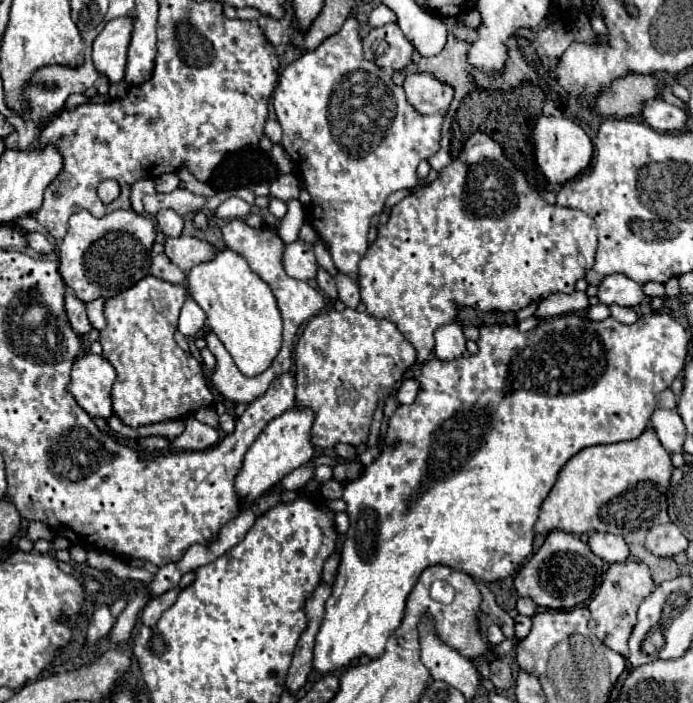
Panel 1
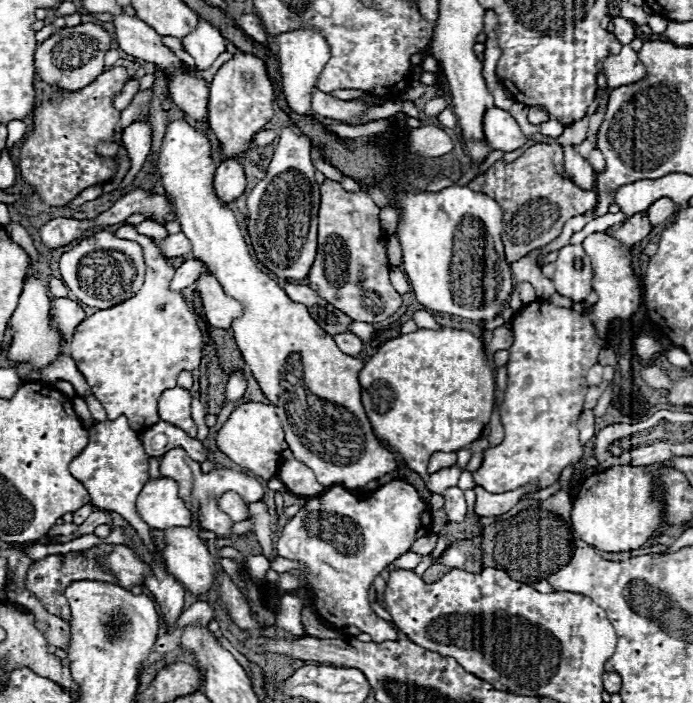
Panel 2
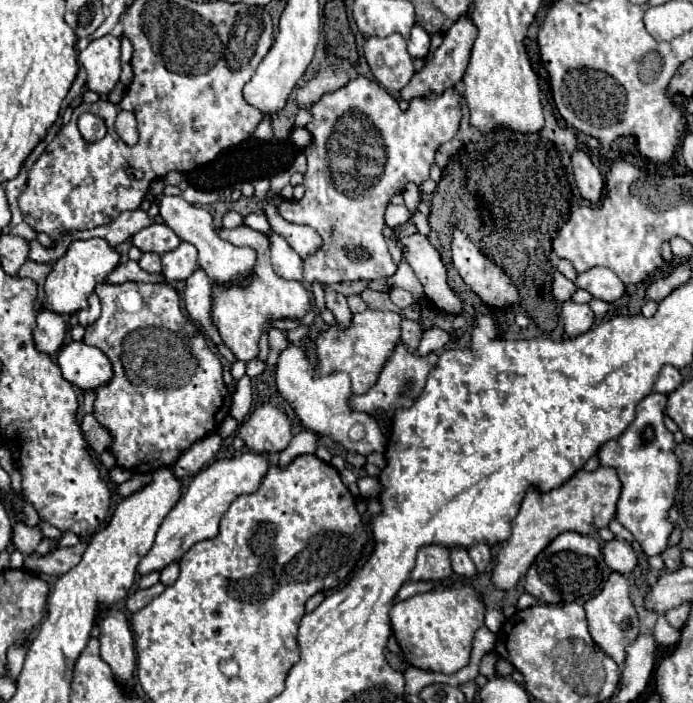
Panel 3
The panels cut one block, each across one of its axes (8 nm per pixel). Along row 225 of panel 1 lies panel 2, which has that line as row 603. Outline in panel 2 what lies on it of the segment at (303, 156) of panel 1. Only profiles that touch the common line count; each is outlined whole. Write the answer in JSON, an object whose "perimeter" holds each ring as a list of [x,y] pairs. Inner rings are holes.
{"perimeter":[[[392,480],[384,486],[380,486],[376,492],[372,492],[368,498],[360,498],[358,494],[346,490],[344,486],[336,484],[332,488],[328,488],[326,492],[322,492],[320,496],[314,496],[306,502],[304,510],[300,510],[282,530],[276,550],[278,556],[288,558],[288,560],[296,560],[300,564],[304,564],[308,568],[306,580],[300,580],[298,576],[284,572],[280,574],[276,584],[268,584],[270,588],[276,590],[294,590],[300,584],[308,584],[312,588],[312,594],[316,596],[316,600],[312,600],[314,610],[330,624],[336,624],[338,628],[344,626],[356,626],[360,628],[360,632],[366,632],[372,636],[374,642],[386,642],[386,640],[396,640],[398,632],[396,628],[378,618],[374,614],[374,610],[370,608],[370,600],[368,600],[368,590],[374,582],[374,578],[390,564],[394,562],[398,556],[406,554],[412,546],[414,540],[428,536],[432,526],[432,514],[426,506],[426,502],[420,498],[420,494],[416,492],[414,486],[406,484],[404,480]]]}

